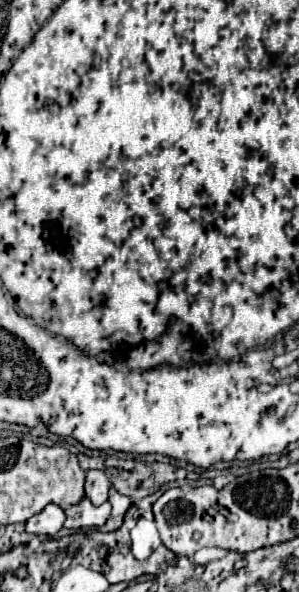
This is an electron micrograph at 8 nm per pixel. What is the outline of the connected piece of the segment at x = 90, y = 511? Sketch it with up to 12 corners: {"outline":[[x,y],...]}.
{"outline":[[90,499],[66,511],[66,527],[102,527],[110,503]]}

